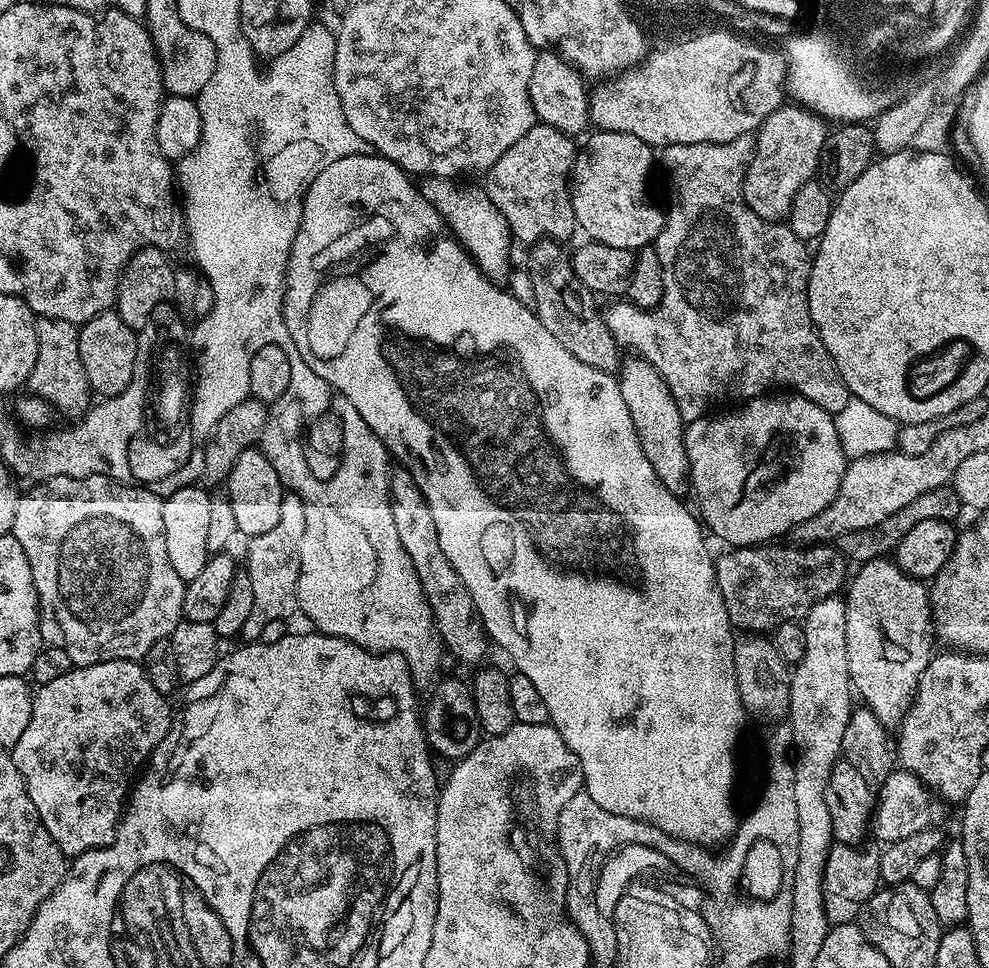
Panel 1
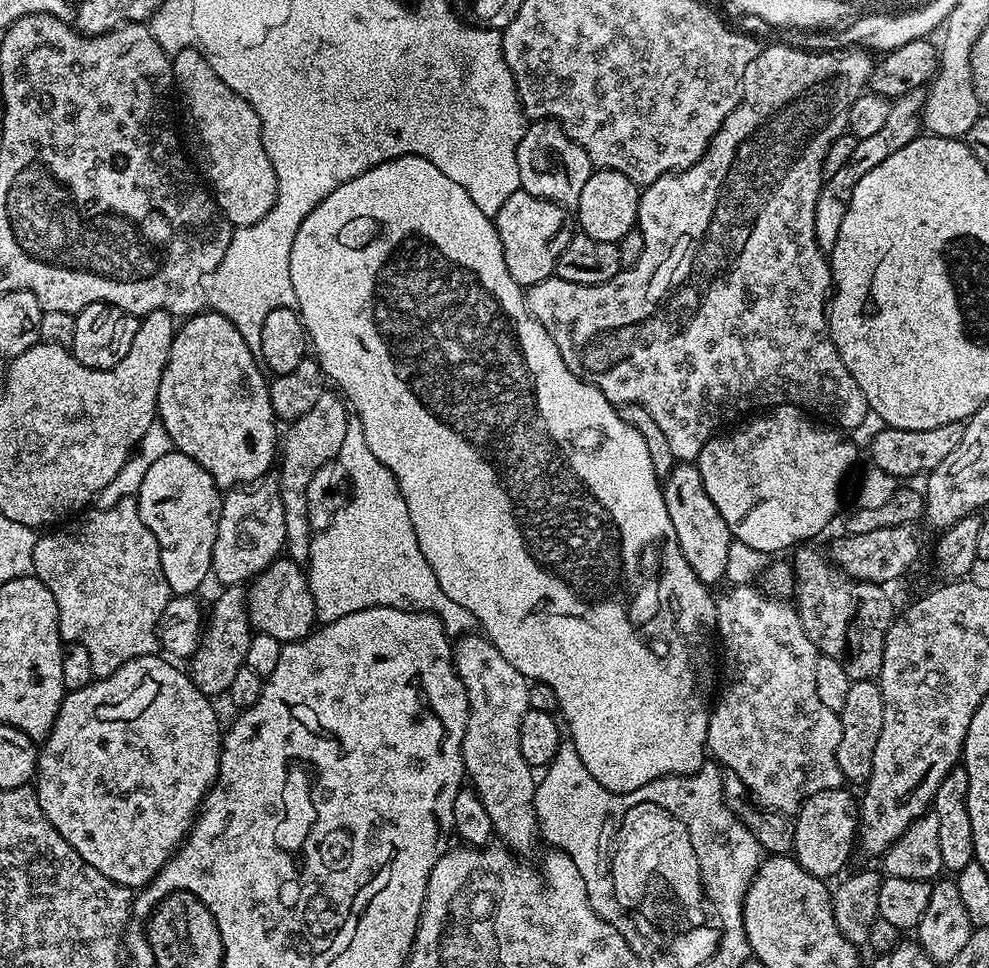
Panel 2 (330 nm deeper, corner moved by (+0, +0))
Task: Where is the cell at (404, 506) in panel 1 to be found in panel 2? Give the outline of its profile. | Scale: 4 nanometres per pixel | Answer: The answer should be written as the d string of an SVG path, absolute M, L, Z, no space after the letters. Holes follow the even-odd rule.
M464 634L455 641L452 654L452 665L456 668L462 686L466 686L468 699L468 721L466 734L462 738L462 758L464 770L471 787L486 808L487 814L492 819L492 830L497 837L501 836L503 843L513 853L524 854L536 844L538 840L538 825L536 823L536 808L532 800L536 797L537 777L534 770L522 758L522 750L518 750L518 726L522 722L522 714L528 712L528 677L523 676L483 634Z

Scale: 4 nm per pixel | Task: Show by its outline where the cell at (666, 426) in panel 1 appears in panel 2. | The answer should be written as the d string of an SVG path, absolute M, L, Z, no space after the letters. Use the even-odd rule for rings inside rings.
M677 463L670 475L663 477L662 487L670 522L674 522L674 534L678 534L678 546L686 562L690 562L690 570L694 570L704 584L715 586L719 580L725 579L724 571L734 539L726 518L722 518L722 514L718 514L718 506L710 502L710 494L706 494L702 474L695 463Z

